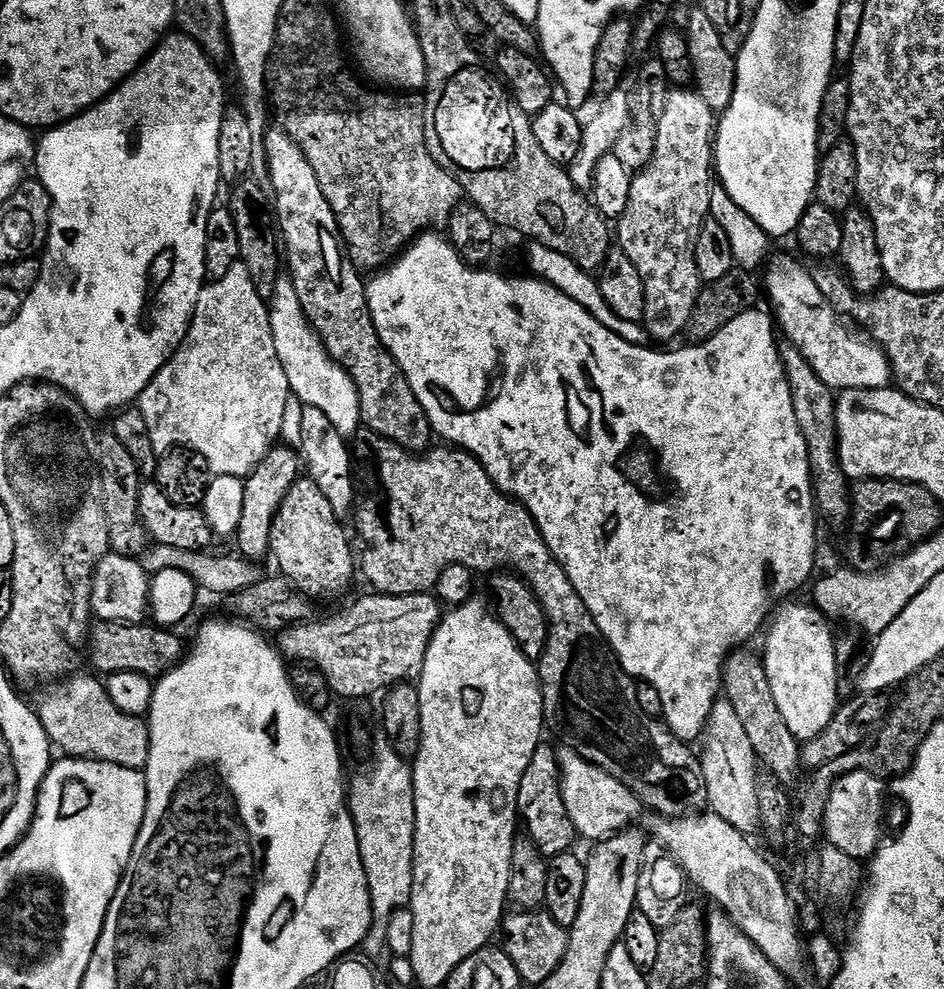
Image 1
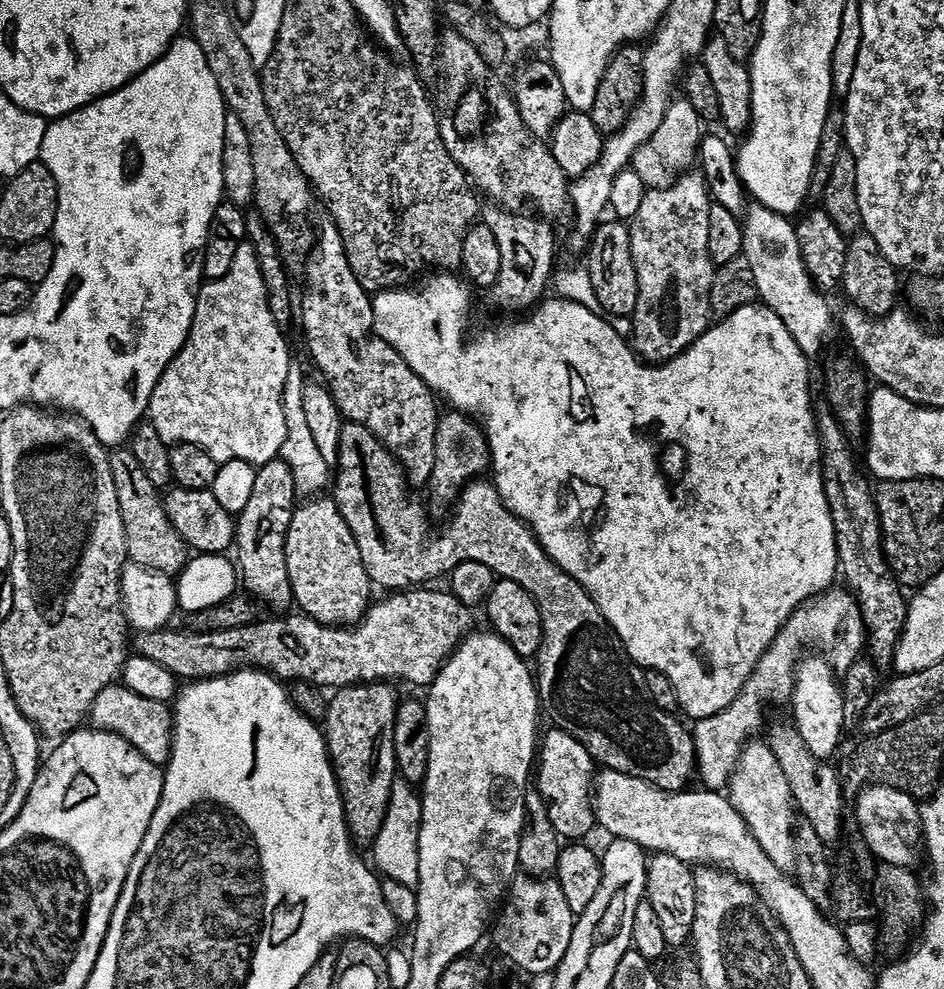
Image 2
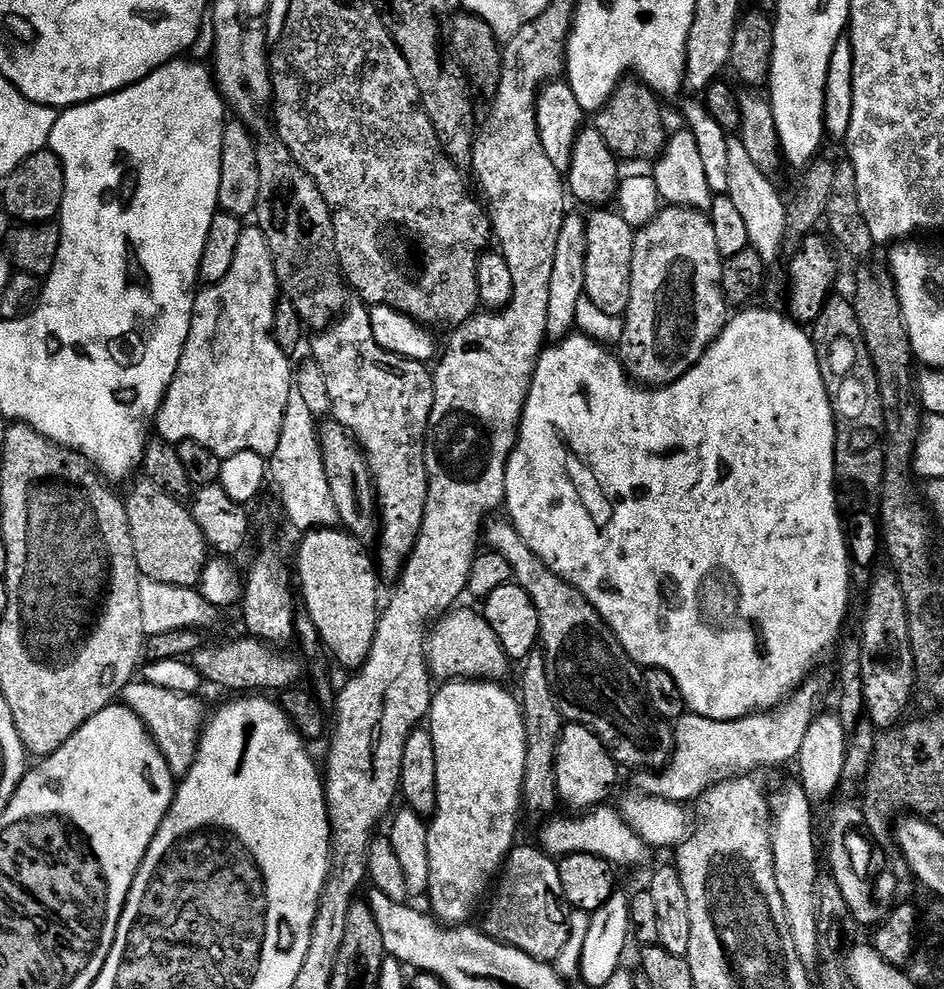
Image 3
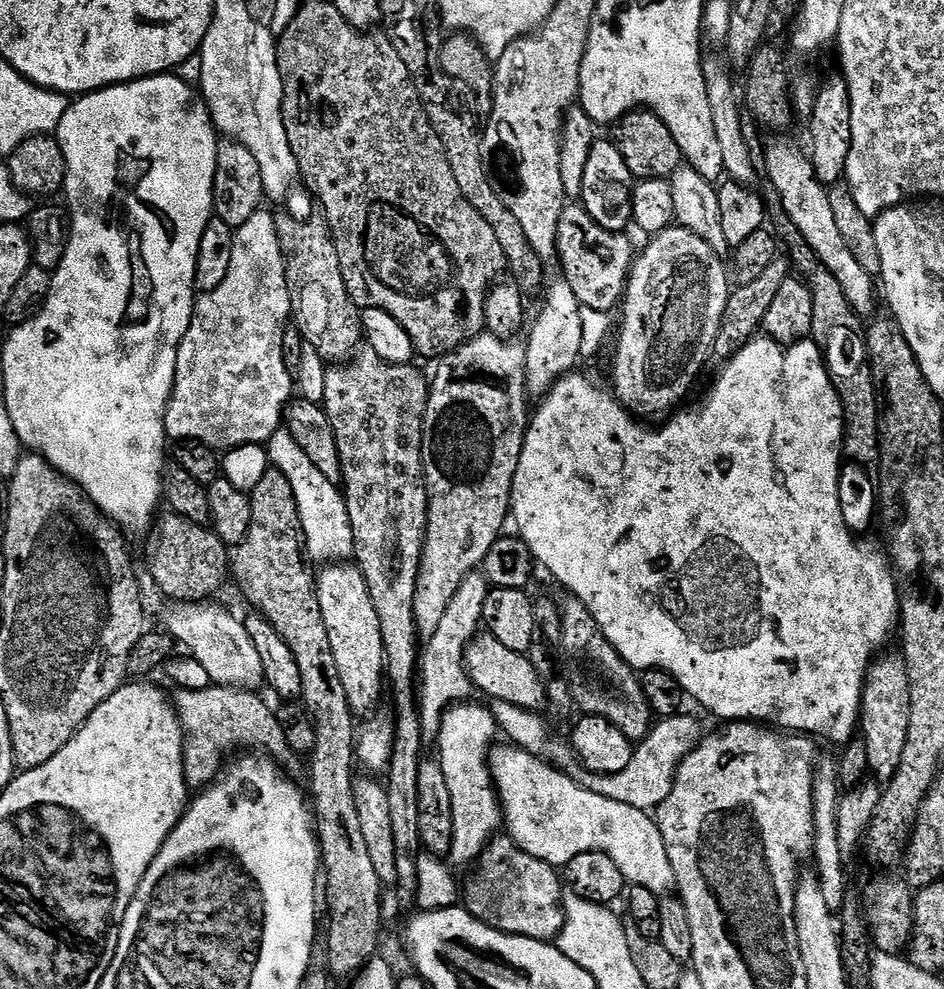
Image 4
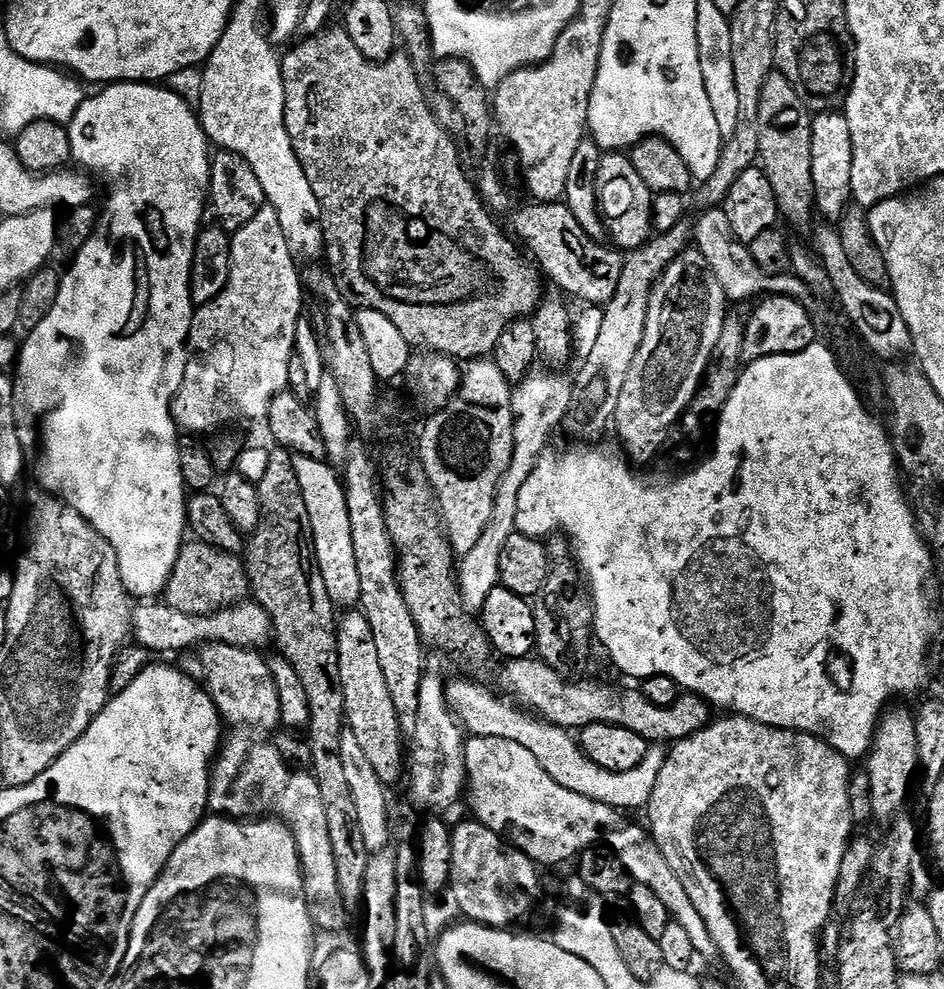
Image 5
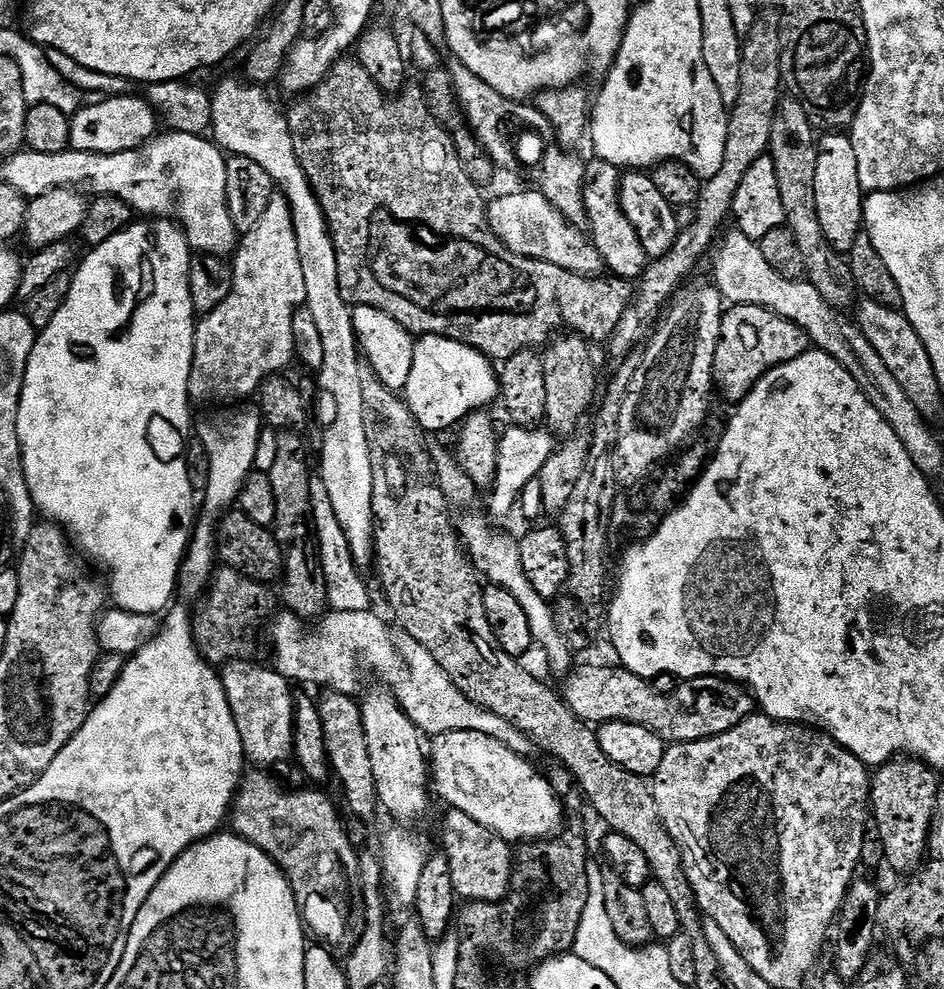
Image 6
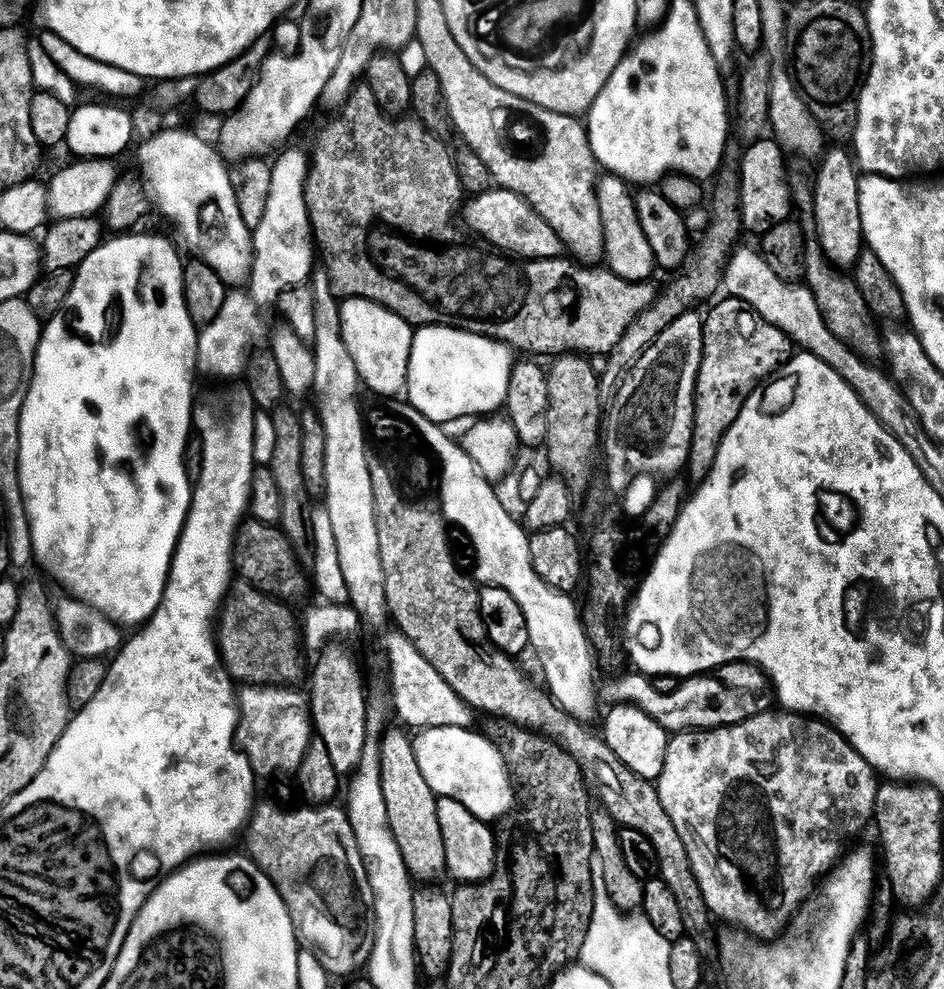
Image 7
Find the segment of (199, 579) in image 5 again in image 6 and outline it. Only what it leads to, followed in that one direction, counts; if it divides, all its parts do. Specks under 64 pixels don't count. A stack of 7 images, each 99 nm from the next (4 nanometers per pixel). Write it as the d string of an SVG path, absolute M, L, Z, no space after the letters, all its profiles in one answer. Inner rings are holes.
M220 566L213 571L210 591L199 601L201 604L197 606L196 612L194 608L196 648L209 664L220 666L233 659L236 653L232 652L243 646L248 628L259 622L260 608L271 606L272 596L268 592L271 591L265 585L243 576L233 568Z

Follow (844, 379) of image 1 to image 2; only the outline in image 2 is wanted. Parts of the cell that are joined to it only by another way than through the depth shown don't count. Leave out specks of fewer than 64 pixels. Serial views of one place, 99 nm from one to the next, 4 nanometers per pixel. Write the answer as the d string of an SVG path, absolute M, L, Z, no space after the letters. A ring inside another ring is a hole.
M759 206L747 209L742 220L744 233L743 256L750 262L750 270L754 270L754 283L758 286L758 297L764 307L774 310L778 318L786 324L786 330L794 336L794 342L804 351L805 356L815 358L828 344L834 328L834 308L828 305L829 297L812 283L812 276L806 270L806 262L802 258L802 246L796 233L796 224L787 216L774 214L774 210L766 210Z

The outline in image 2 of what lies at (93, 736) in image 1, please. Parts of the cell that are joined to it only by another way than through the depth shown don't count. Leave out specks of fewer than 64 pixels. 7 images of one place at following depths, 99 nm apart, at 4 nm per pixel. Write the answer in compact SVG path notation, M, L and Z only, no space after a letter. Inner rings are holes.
M117 682L98 694L89 712L89 719L97 731L112 732L122 737L135 752L142 754L150 762L161 766L167 765L168 758L172 754L172 725L174 723L173 713L167 703L138 696Z

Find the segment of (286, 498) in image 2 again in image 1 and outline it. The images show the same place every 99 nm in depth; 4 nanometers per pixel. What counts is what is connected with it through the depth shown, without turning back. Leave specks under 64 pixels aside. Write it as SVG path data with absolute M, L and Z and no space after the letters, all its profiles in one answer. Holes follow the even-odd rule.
M278 444L267 452L266 458L245 479L242 518L234 535L234 540L238 542L237 551L243 557L252 561L261 561L265 559L264 556L269 555L273 521L287 492L300 478L301 472L302 460L299 453L286 444Z

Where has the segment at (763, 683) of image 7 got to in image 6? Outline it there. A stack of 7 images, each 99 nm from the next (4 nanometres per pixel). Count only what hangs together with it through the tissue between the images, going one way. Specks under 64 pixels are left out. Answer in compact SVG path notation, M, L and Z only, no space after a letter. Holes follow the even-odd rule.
M584 664L581 668L579 666L573 667L563 677L563 698L568 704L568 709L578 719L585 720L587 724L593 726L609 724L615 720L618 722L634 722L660 736L665 742L685 744L695 740L705 740L718 734L726 734L726 730L738 726L745 718L753 715L754 697L752 693L748 691L745 685L738 684L734 680L725 680L723 676L693 676L680 682L672 694L663 696L654 692L649 681L636 676L623 666L615 667L599 668L596 664Z

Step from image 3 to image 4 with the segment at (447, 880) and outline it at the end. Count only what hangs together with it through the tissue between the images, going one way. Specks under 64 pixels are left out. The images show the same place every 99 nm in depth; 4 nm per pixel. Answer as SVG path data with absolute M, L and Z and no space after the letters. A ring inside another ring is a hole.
M461 702L447 713L439 737L438 761L450 792L450 810L453 811L453 842L450 860L453 865L471 865L484 852L489 840L502 828L500 798L492 783L488 757L497 743L498 729L491 711L480 704Z

